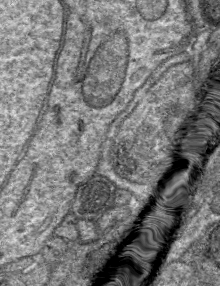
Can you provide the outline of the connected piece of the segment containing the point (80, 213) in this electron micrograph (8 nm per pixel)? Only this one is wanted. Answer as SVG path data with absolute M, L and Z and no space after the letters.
M94 174L78 188L72 203L72 214L77 219L98 220L114 206L116 189L108 178Z

